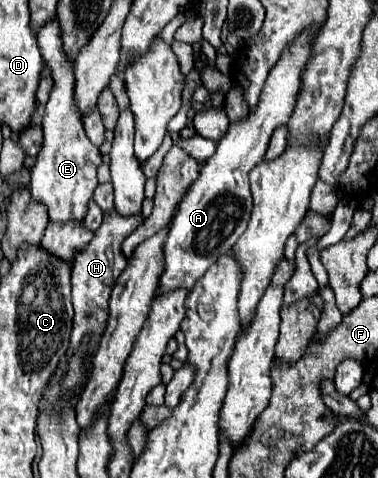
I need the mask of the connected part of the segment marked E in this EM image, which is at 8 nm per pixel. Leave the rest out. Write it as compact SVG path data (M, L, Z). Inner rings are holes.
M57 18L47 20L37 32L39 48L43 62L51 72L53 88L49 92L49 102L43 114L43 148L37 156L35 166L31 168L29 190L37 202L43 202L49 208L49 218L55 222L83 220L87 214L87 202L97 188L97 168L101 164L101 154L97 146L89 142L83 130L81 112L75 104L75 78L73 78L73 60L63 50L61 24Z

